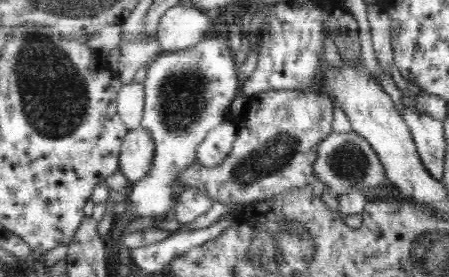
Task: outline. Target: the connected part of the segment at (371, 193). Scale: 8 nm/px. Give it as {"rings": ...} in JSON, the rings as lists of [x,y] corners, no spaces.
{"rings":[[[332,131],[319,141],[318,156],[313,164],[313,175],[324,183],[327,190],[336,193],[337,197],[359,188],[367,199],[379,199],[381,187],[386,184],[386,173],[381,160],[370,143],[355,131],[348,133]]]}

